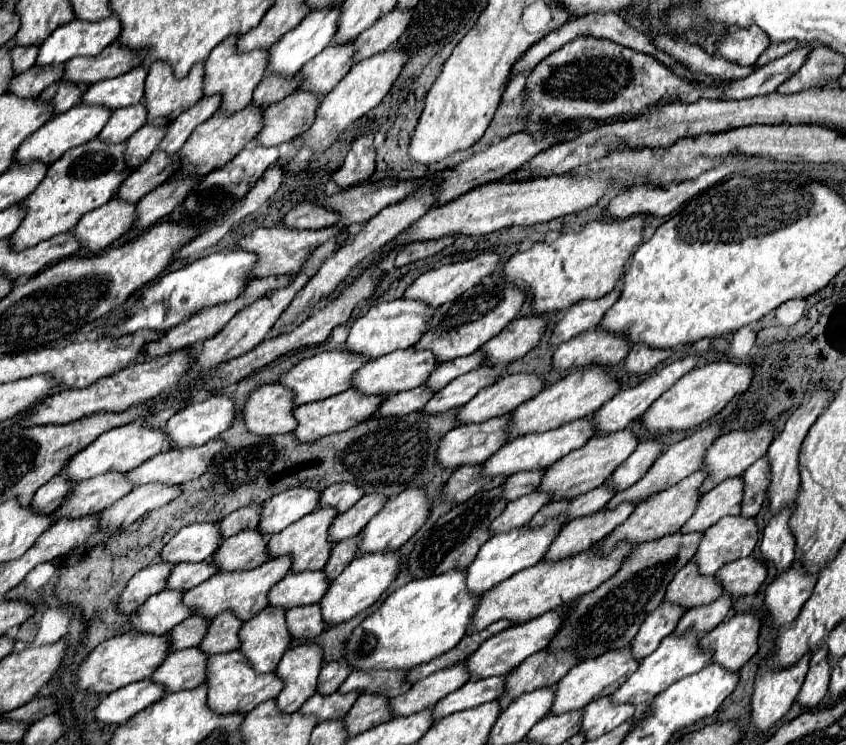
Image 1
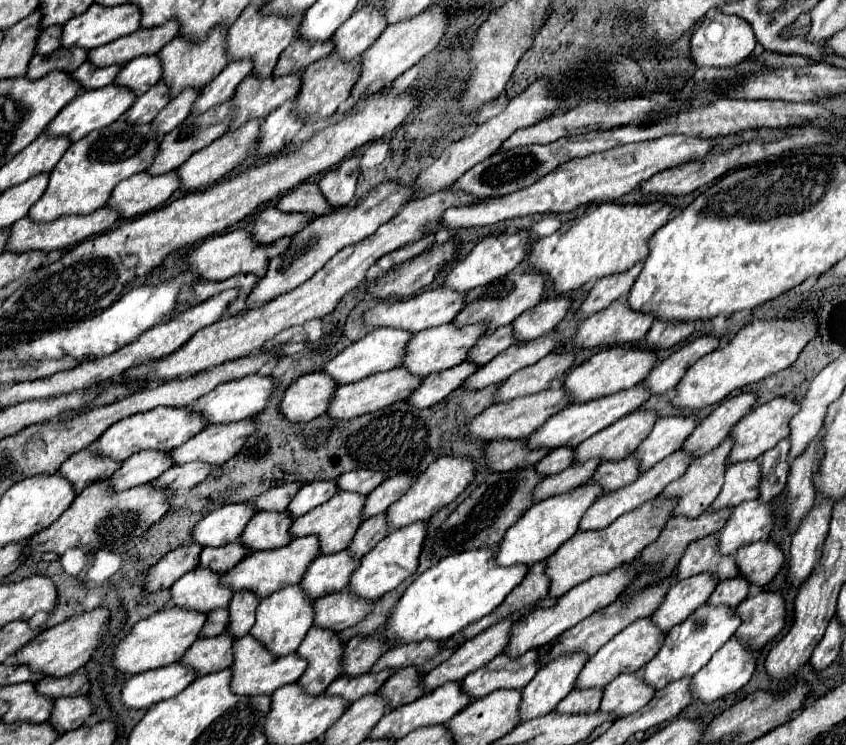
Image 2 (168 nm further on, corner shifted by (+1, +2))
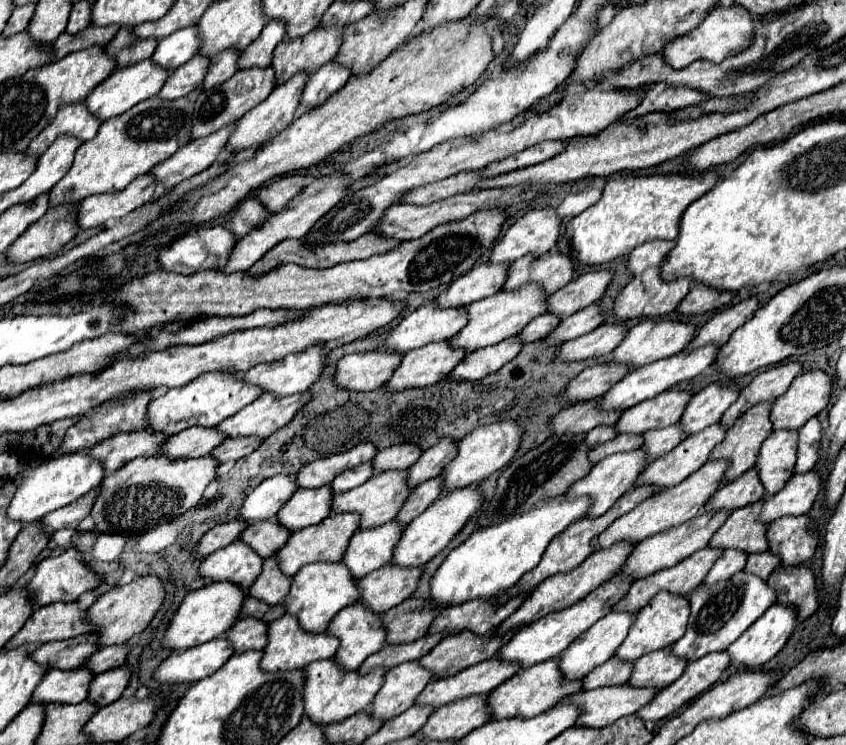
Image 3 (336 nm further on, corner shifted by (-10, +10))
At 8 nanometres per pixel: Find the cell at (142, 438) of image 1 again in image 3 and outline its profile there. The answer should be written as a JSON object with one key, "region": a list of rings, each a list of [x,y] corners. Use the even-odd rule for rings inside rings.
{"region":[[[211,372],[207,376],[195,378],[185,386],[171,388],[165,396],[151,400],[147,406],[147,430],[173,436],[193,426],[211,428],[219,424],[219,420],[225,420],[227,416],[239,412],[243,406],[251,404],[259,394],[261,392],[255,392],[255,388],[247,388],[247,384],[239,384],[237,376],[219,376]]]}

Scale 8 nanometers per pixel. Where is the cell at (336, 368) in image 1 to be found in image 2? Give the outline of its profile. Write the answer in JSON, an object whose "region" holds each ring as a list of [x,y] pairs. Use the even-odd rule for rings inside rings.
{"region":[[[378,328],[378,330],[372,330],[362,340],[354,342],[352,346],[344,348],[336,358],[332,358],[326,364],[324,370],[334,380],[338,380],[338,384],[358,382],[358,380],[362,380],[362,378],[366,378],[370,374],[392,370],[392,368],[400,366],[400,356],[404,356],[404,344],[408,344],[410,338],[412,338],[412,332],[400,332],[396,328]]]}

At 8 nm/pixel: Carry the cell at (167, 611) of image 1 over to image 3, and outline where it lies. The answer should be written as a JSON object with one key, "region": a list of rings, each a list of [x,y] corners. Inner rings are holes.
{"region":[[[235,540],[233,544],[213,552],[199,566],[199,576],[209,582],[231,582],[249,590],[255,578],[261,574],[263,558],[257,556],[247,544]]]}

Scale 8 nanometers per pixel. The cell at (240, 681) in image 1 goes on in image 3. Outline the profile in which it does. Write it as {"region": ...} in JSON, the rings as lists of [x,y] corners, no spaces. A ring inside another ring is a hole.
{"region":[[[281,616],[267,626],[267,646],[263,648],[261,658],[261,670],[265,672],[287,672],[287,670],[299,670],[315,660],[327,660],[335,656],[335,650],[339,646],[339,640],[335,640],[329,634],[307,634],[301,632],[299,624],[295,624],[293,616]]]}

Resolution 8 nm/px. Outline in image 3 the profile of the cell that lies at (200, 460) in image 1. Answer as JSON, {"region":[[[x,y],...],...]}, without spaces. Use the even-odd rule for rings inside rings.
{"region":[[[307,392],[275,400],[273,396],[259,396],[253,404],[247,404],[237,414],[225,418],[215,428],[227,438],[249,438],[257,436],[259,440],[269,438],[275,430],[283,428],[295,412],[307,402]]]}

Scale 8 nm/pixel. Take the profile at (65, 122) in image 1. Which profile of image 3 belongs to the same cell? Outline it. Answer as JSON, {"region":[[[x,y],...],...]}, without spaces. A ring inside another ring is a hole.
{"region":[[[143,60],[139,64],[133,64],[133,66],[125,66],[125,68],[117,68],[109,78],[105,78],[87,98],[85,98],[85,106],[87,110],[99,118],[101,122],[105,122],[107,118],[113,118],[113,116],[119,116],[127,110],[131,110],[135,104],[155,96],[161,86],[165,84],[169,72],[165,68],[155,68],[155,64],[151,64],[151,60]]]}

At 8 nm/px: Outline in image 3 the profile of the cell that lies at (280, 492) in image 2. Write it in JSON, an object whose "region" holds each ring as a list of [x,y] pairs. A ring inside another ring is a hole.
{"region":[[[371,442],[357,444],[349,452],[333,454],[333,456],[327,456],[323,460],[315,460],[315,462],[307,464],[297,474],[295,484],[297,484],[297,488],[321,488],[321,486],[327,486],[327,484],[331,484],[331,480],[339,472],[343,472],[347,468],[353,468],[353,466],[357,466],[361,462],[369,462],[375,454],[377,454],[377,450],[375,450],[375,446]]]}

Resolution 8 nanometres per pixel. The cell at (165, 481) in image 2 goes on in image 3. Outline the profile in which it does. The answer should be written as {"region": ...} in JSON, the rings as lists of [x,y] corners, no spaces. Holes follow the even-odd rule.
{"region":[[[247,438],[247,440],[223,440],[217,448],[211,450],[211,456],[219,462],[219,464],[227,464],[227,462],[237,462],[239,458],[251,454],[261,442],[255,438]]]}

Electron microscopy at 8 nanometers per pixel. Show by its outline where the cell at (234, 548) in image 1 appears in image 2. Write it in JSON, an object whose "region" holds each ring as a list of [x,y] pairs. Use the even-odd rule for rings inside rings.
{"region":[[[258,512],[246,526],[240,542],[252,550],[280,548],[292,542],[290,526],[294,518],[288,512]]]}

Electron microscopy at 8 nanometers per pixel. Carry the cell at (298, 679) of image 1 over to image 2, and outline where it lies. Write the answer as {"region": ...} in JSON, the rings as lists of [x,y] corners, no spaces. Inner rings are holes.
{"region":[[[312,626],[298,648],[298,656],[308,660],[308,670],[300,676],[300,686],[308,694],[322,694],[342,674],[344,642],[328,628]]]}

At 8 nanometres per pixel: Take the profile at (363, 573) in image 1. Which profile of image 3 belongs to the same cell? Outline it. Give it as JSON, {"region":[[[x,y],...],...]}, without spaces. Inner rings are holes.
{"region":[[[461,488],[435,500],[423,514],[419,514],[413,522],[409,522],[403,528],[403,534],[393,550],[393,558],[389,564],[401,566],[401,568],[419,568],[427,564],[451,542],[451,538],[463,528],[463,524],[481,508],[481,502],[483,502],[483,496],[477,488]]]}

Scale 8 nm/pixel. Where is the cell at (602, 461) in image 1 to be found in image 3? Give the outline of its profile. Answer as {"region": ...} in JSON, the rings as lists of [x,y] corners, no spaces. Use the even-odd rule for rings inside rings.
{"region":[[[665,390],[659,396],[639,402],[625,410],[615,424],[617,434],[643,434],[653,428],[667,428],[679,422],[683,408],[691,394],[679,390]]]}

